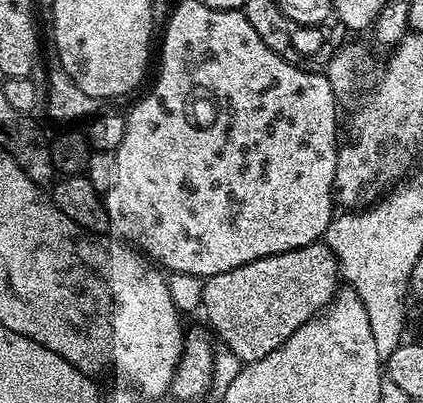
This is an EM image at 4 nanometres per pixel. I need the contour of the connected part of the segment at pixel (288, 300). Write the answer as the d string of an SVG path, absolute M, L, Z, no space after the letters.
M326 244L306 245L293 251L285 251L277 255L269 255L257 259L253 263L245 263L241 267L233 267L229 271L221 271L221 275L213 275L203 282L203 302L201 313L207 316L211 329L220 337L222 344L233 351L240 361L250 363L257 359L265 359L277 347L281 347L309 318L330 302L337 289L337 262L335 254Z

